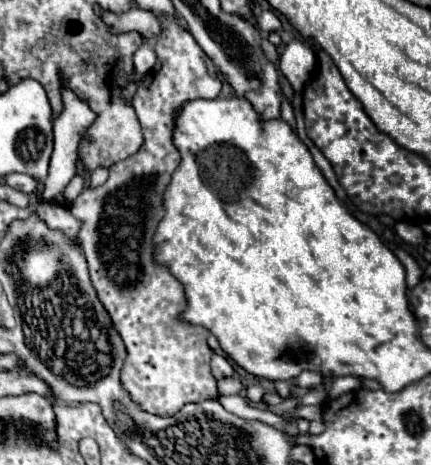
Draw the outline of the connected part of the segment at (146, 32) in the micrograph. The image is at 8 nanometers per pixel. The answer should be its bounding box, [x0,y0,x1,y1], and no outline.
[94,5,160,38]

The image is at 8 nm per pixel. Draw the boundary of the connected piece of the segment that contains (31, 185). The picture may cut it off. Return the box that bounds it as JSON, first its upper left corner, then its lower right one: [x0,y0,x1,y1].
[6,174,38,196]

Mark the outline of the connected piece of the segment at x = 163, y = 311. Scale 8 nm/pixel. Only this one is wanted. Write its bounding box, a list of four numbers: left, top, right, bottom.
[70,22,222,416]

